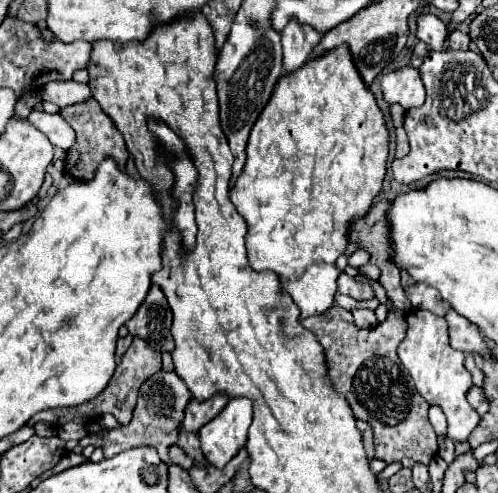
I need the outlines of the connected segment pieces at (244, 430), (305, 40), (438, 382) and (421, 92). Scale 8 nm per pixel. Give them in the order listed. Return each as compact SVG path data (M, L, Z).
M232 398L226 408L200 428L200 446L208 464L224 468L244 446L252 424L252 402L248 398Z
M292 20L288 28L284 28L282 32L284 74L294 72L308 62L308 52L312 52L312 48L320 42L320 36L322 36L320 32L308 28L306 24L296 24L296 20Z
M412 310L406 316L406 338L398 346L398 358L408 368L418 394L430 404L442 408L448 418L448 436L456 440L468 440L470 432L478 424L478 412L466 402L466 392L472 386L472 376L464 368L464 354L452 350L448 344L448 324L444 318L434 316L428 310Z
M404 66L382 76L382 96L388 104L400 104L404 110L408 110L424 104L426 90L418 70Z

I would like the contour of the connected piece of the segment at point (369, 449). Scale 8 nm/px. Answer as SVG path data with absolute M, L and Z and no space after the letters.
M358 420L358 430L362 432L362 440L364 440L364 448L366 448L366 458L368 460L372 460L374 458L374 444L372 444L372 428L366 424L366 422L362 422L362 420Z

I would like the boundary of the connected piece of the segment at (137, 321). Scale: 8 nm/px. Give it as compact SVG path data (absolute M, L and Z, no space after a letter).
M152 284L138 312L128 320L126 328L132 336L140 336L158 352L172 352L172 310L162 290Z

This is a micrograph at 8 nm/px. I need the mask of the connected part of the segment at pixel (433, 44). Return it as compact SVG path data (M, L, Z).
M424 12L416 20L416 38L422 40L430 50L446 50L446 38L448 32L444 28L444 22L430 12Z

